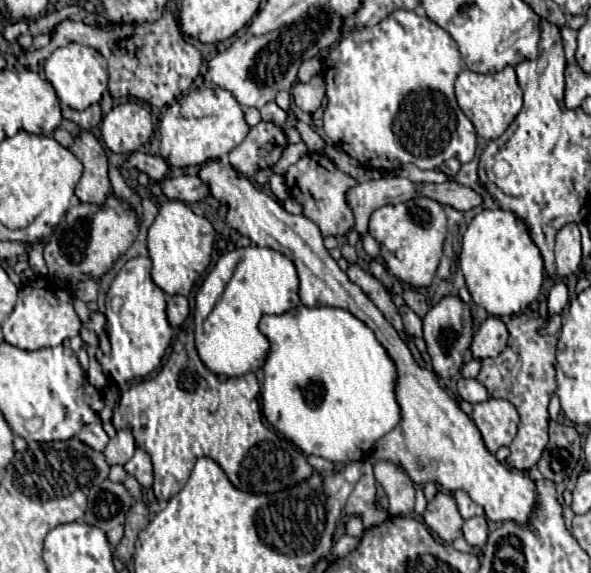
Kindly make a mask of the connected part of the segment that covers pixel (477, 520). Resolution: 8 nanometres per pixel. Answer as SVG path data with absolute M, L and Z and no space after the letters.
M471 517L463 525L463 537L475 549L485 547L487 543L487 519L485 517Z

